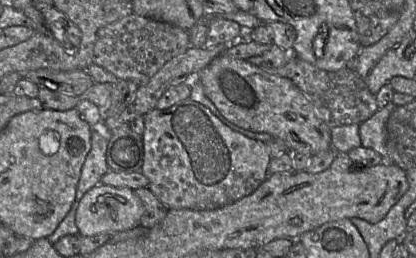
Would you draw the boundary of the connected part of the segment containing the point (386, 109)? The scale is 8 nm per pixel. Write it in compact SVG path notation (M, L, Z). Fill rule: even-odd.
M388 103L379 108L369 119L359 124L359 135L361 144L380 154L383 163L391 163L387 150L387 132L386 125L391 113L397 106Z

